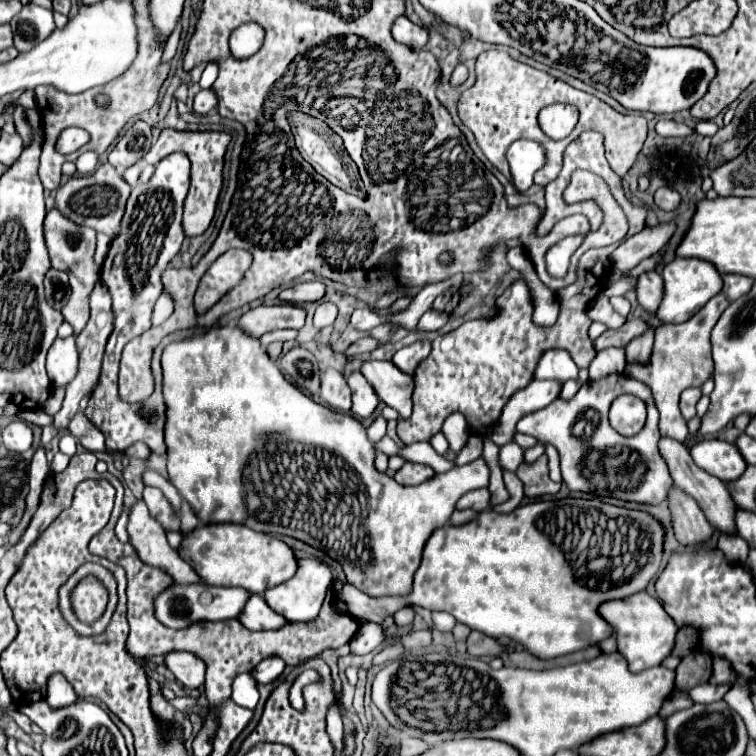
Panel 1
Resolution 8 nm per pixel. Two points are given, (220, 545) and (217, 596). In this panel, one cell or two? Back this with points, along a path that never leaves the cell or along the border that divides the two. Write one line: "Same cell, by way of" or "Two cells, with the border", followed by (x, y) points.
Two cells, with the border (203, 582), (207, 583), (209, 586), (216, 587), (239, 587), (241, 588), (241, 590), (249, 591), (250, 595)

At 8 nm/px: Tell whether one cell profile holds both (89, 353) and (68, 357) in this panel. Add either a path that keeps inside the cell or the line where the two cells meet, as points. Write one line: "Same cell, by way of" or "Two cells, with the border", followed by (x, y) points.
Two cells, with the border (65, 388), (76, 378), (77, 375), (79, 353), (77, 350), (75, 336)

